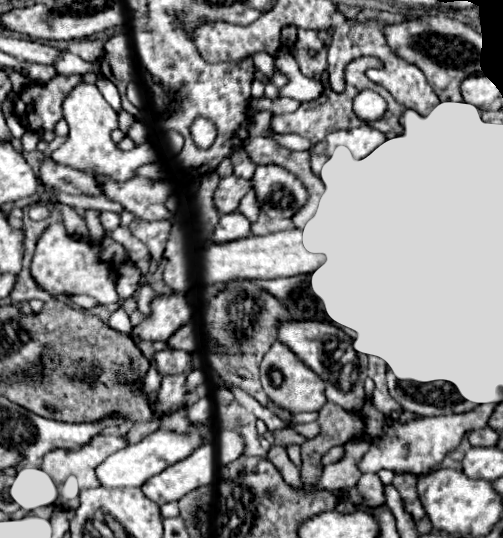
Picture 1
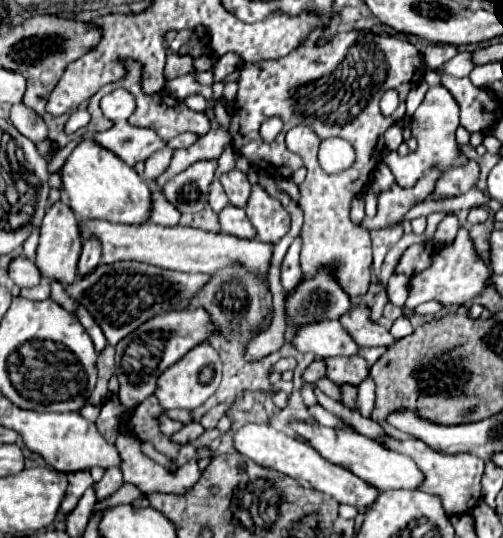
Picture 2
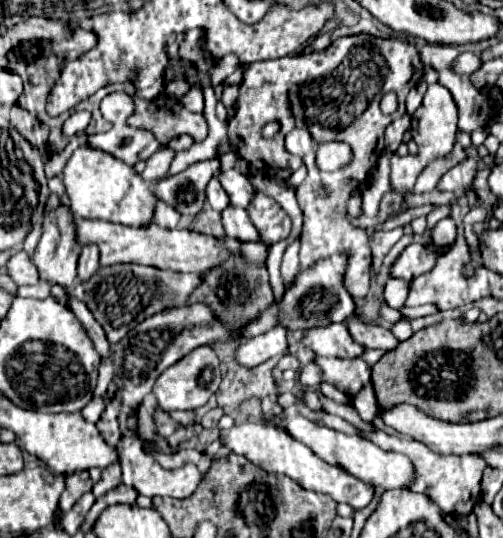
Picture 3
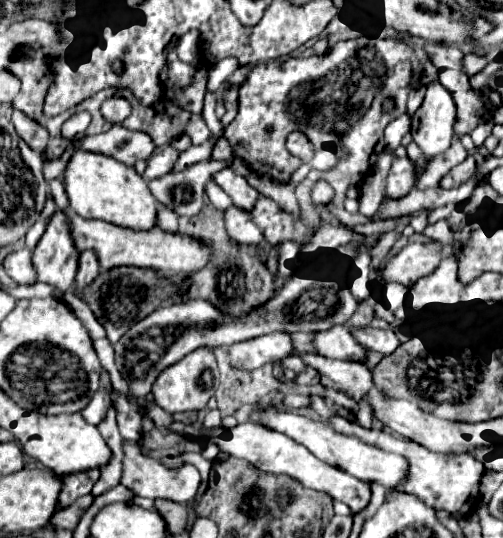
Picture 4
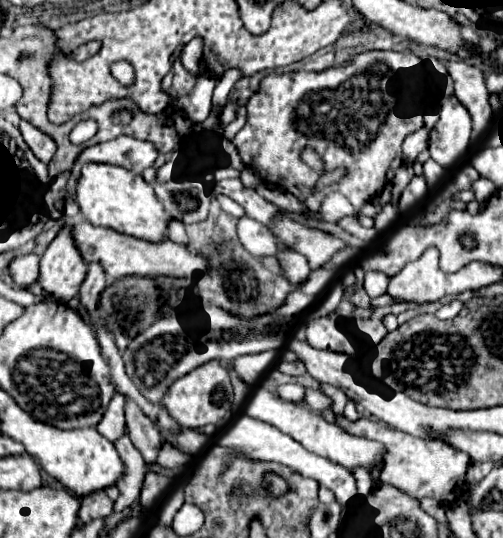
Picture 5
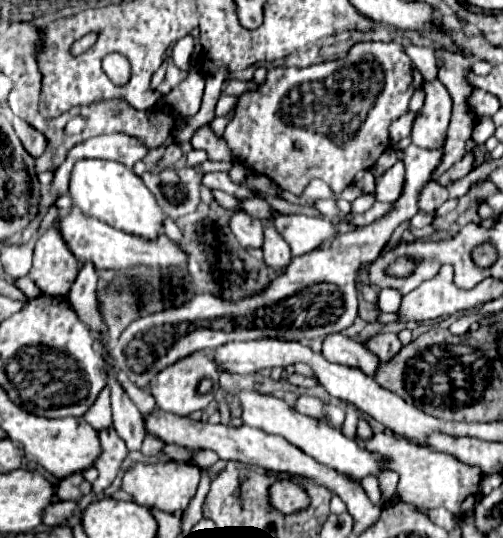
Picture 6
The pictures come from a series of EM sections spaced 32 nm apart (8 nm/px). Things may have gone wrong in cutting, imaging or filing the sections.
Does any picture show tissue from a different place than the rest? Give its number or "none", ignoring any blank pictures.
none

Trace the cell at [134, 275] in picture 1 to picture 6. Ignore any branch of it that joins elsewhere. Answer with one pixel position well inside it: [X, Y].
[389, 300]

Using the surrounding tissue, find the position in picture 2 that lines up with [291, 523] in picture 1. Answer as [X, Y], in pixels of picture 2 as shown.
[190, 519]

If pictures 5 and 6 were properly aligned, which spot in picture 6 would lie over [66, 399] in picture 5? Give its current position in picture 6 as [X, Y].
[55, 389]

